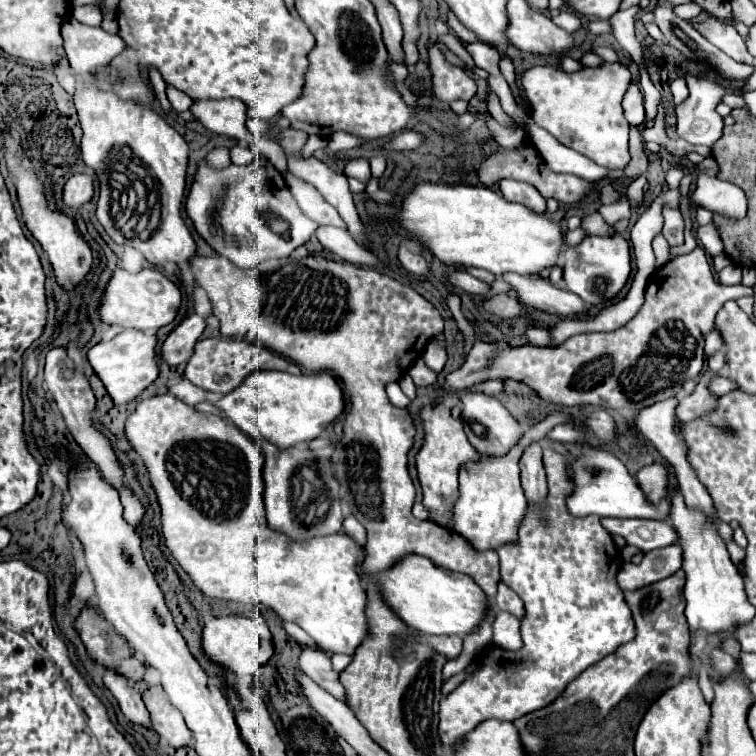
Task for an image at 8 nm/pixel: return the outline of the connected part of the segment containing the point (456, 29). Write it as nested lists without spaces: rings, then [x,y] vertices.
[[[448,12],[448,26],[452,28],[452,32],[462,40],[462,42],[478,42],[478,38],[476,38],[476,34],[474,32],[470,32],[452,12]]]

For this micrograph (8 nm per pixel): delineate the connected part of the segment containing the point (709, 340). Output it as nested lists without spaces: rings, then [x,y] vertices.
[[[712,328],[712,330],[708,332],[708,336],[706,336],[706,354],[710,356],[710,354],[718,352],[722,346],[724,346],[722,334],[718,332],[718,328]]]

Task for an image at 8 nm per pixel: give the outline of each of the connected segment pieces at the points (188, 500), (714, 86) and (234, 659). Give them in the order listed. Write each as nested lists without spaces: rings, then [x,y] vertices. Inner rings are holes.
[[[162,394],[142,400],[126,420],[126,436],[132,448],[146,462],[152,486],[156,488],[162,506],[162,532],[166,546],[206,596],[244,604],[264,604],[282,620],[290,620],[306,630],[326,652],[354,654],[368,634],[368,620],[364,614],[366,590],[354,572],[362,558],[362,546],[344,532],[310,540],[292,540],[290,536],[272,530],[264,512],[264,482],[260,478],[262,456],[256,442],[226,418],[202,414],[214,414],[210,402],[202,402],[196,408],[184,404],[172,394]]]
[[[688,74],[686,76],[686,82],[688,82],[688,88],[690,88],[690,96],[684,104],[680,104],[676,108],[676,116],[678,116],[678,124],[676,124],[676,134],[680,138],[684,138],[686,142],[690,144],[704,144],[704,146],[712,146],[720,136],[722,136],[722,118],[716,114],[716,104],[726,96],[726,94],[740,94],[740,88],[734,88],[734,86],[724,86],[724,84],[718,84],[718,82],[710,82],[706,78],[700,78],[700,76],[694,76],[694,74]]]
[[[258,614],[256,618],[248,616],[220,616],[210,622],[206,622],[204,632],[202,632],[202,646],[204,652],[210,656],[210,660],[230,668],[238,676],[246,674],[256,674],[258,668],[270,660],[274,654],[274,644],[272,644],[272,634],[264,618]]]

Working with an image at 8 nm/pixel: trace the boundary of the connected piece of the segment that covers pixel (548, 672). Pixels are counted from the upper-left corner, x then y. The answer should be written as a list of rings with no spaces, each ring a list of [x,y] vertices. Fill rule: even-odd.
[[[544,448],[542,462],[548,476],[548,500],[542,516],[546,520],[540,520],[540,514],[536,510],[530,512],[528,508],[518,542],[498,548],[501,580],[524,600],[526,606],[526,616],[520,626],[524,648],[520,652],[506,652],[502,648],[488,650],[480,668],[440,701],[438,732],[444,746],[454,746],[464,740],[464,736],[484,720],[496,718],[512,722],[524,714],[550,706],[586,668],[600,662],[606,654],[614,654],[618,646],[635,637],[631,611],[624,601],[624,592],[616,582],[616,574],[624,562],[618,546],[602,528],[598,516],[570,516],[566,498],[572,494],[574,482],[568,474],[568,460],[562,454]]]

